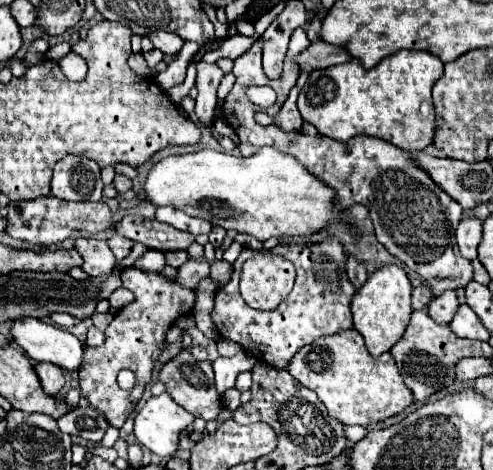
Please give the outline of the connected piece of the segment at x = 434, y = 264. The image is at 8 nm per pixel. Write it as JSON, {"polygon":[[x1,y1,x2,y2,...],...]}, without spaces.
{"polygon":[[296,29,292,33,292,43,286,55,284,73,276,81,268,81,262,63,260,63,260,49,262,43,256,41,244,55,234,59,232,73,236,75,236,83,230,89,228,97,222,101,222,117,224,121,236,131,240,137,240,153,244,157,254,155,264,145,270,145,286,155,296,157,316,179,326,183,330,189,334,189,334,205,340,209,348,209,352,205,374,205,374,229,376,239,402,263,406,263,412,271,420,273,430,285,432,293,440,295,446,289,458,289,466,287,468,281,472,281,472,265,468,259,464,259,456,251,456,223,460,221,462,207,448,197,440,187,432,183,432,179,420,171,410,161,408,151,394,147,392,143,376,137,352,137,346,143,334,141,322,135,310,137,300,131,282,131,276,123,272,125,258,125,254,121,254,113,258,107,250,103,250,99,244,95,244,87,248,85,270,85,274,91,278,91,278,99,272,107,262,109,266,115,278,115,282,103,286,101,290,89,296,85,296,79,300,75,300,67,296,63,296,57,304,51,304,47,310,45,310,39,304,29]]}

